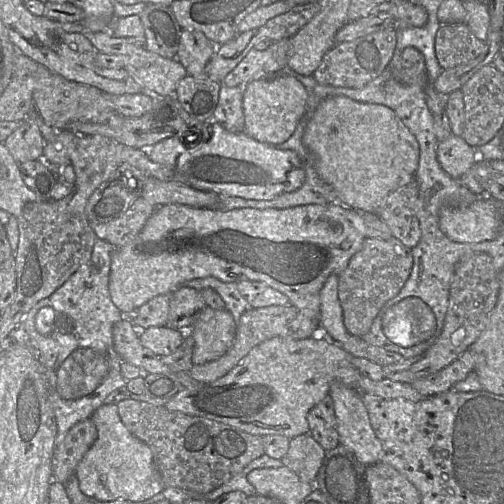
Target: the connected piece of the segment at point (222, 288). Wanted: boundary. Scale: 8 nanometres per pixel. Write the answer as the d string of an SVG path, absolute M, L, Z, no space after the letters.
M206 277L187 281L182 286L198 291L215 290L225 302L226 309L231 312L237 326L242 314L252 308L239 292L238 285L235 282L223 282L214 277Z

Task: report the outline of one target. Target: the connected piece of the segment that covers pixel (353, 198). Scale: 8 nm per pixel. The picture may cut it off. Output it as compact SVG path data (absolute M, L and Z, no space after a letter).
M345 96L327 97L318 104L305 129L303 144L313 154L320 178L337 192L337 202L358 212L380 212L389 194L412 181L419 166L419 143L394 110Z

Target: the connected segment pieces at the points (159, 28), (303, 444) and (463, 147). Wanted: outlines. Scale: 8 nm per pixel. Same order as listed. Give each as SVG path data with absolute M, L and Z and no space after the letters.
M147 3L139 14L144 31L144 47L164 58L177 59L182 28L170 6Z
M302 434L290 439L288 453L281 460L301 480L313 483L325 455L324 448L310 434Z
M451 134L437 147L437 160L453 179L459 180L478 161L476 149L463 136Z

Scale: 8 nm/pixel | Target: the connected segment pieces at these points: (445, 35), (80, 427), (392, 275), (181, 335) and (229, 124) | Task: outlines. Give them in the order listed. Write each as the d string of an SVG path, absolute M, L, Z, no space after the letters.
M466 23L442 24L435 36L435 55L443 69L471 62L487 51L487 42L477 38Z
M91 418L74 424L58 443L52 456L52 481L65 483L75 474L76 467L97 438Z
M396 237L388 240L365 238L362 248L355 253L339 276L338 297L347 331L362 337L371 328L384 304L395 297L410 276L413 267L412 248Z
M149 327L139 331L141 344L159 356L167 356L176 351L184 342L186 331L162 327Z
M221 86L213 119L231 133L244 132L243 86Z

